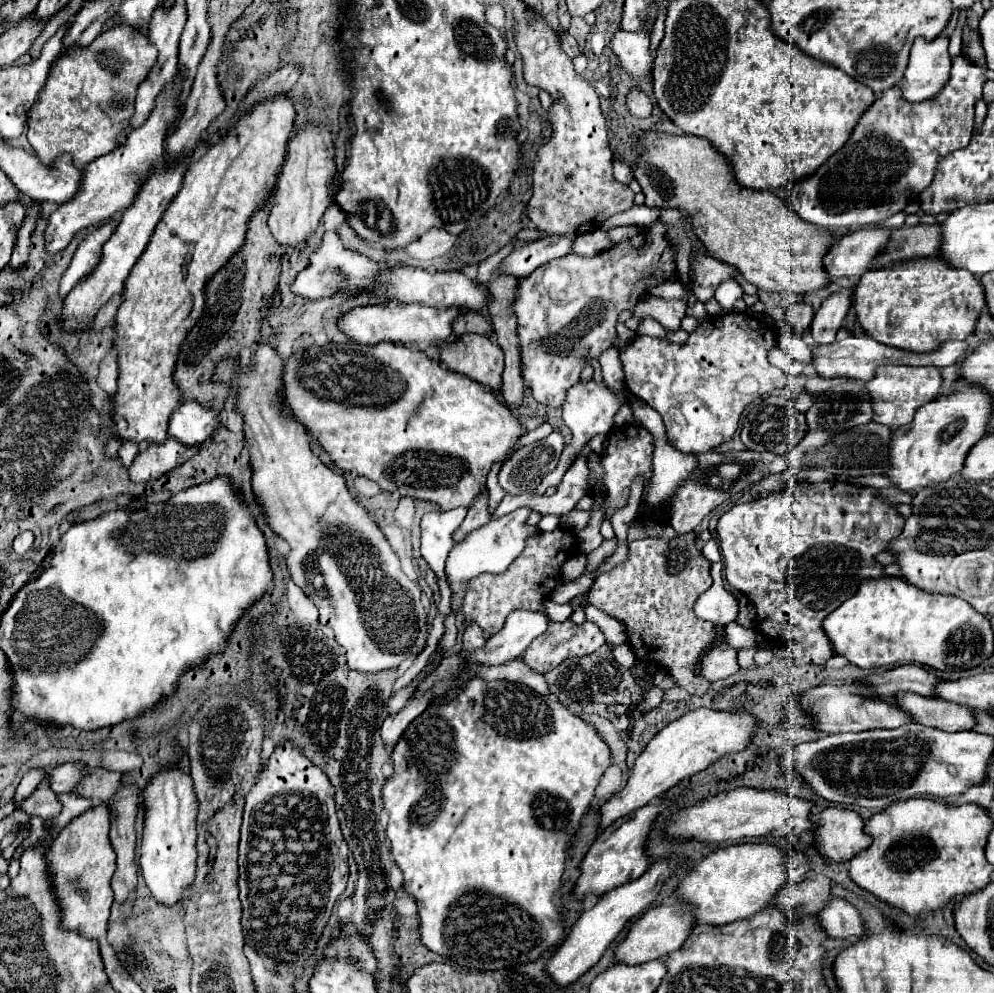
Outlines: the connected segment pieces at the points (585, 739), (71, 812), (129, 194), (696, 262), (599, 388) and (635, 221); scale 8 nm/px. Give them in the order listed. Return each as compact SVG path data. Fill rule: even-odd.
M477 677L467 681L467 685L461 685L457 691L449 693L445 701L431 703L417 719L413 719L411 725L403 731L403 737L397 741L395 749L391 751L391 761L395 775L391 775L381 789L383 805L389 815L385 833L391 841L393 859L403 871L403 887L411 897L415 897L419 907L421 943L427 949L451 959L453 963L477 971L517 967L521 963L535 961L549 947L561 943L563 915L553 905L553 895L561 887L561 877L567 861L567 841L579 829L579 821L589 809L595 787L599 785L603 771L611 765L609 747L597 735L597 731L589 727L583 719L571 715L567 707L551 701L549 697L543 697L541 693L533 691L523 683L485 681ZM491 895L499 895L501 903L493 905L491 899L497 897Z
M59 793L57 799L61 801L63 809L55 819L43 821L43 829L53 829L53 831L63 829L67 823L71 823L75 817L79 817L81 813L85 813L91 807L91 799L85 799L75 793Z
M177 77L159 95L157 107L153 109L153 113L149 115L149 119L145 121L145 125L139 127L139 129L135 129L129 135L129 139L127 139L127 143L123 147L113 149L111 153L107 153L107 155L91 161L85 167L79 193L67 205L57 207L51 213L49 221L47 221L47 233L45 233L45 251L47 253L53 255L53 253L63 251L79 229L85 229L89 225L103 223L103 221L111 219L113 213L121 213L123 209L127 209L131 205L131 201L135 199L135 195L137 195L137 191L139 191L139 187L141 187L147 171L161 157L161 153L165 149L167 127L173 123L173 119L177 115L175 103L177 103L179 91L175 91L175 87L179 87Z
M697 253L691 261L691 273L695 273L693 291L695 291L697 299L705 303L713 297L719 283L723 283L725 279L733 279L737 269L727 263L715 261L713 257Z
M593 377L587 381L579 381L579 385L573 385L567 391L567 399L563 403L563 421L565 425L573 431L573 441L569 447L563 449L561 455L561 463L554 471L549 473L543 478L541 485L537 487L537 491L532 491L533 496L541 496L545 493L546 489L550 486L557 486L567 470L567 463L571 463L571 459L581 451L581 447L597 433L609 433L613 427L613 415L619 411L619 407L627 403L627 397L623 395L621 389L611 391L605 383L597 383Z
M633 205L621 215L615 215L613 219L623 219L623 225L653 225L659 219L661 211L647 209L647 205Z

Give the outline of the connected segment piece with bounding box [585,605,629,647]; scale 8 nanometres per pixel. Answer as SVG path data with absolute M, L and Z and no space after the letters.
M587 605L585 615L587 615L587 621L595 623L603 631L605 641L609 643L609 647L617 647L617 645L623 645L623 643L629 641L625 625L621 621L617 621L615 617L607 615L605 611L601 611L601 609L593 607L593 605Z

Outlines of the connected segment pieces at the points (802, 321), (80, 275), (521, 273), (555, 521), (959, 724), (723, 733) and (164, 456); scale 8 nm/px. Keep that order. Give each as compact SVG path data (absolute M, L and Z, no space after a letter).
M799 301L793 305L793 321L791 321L791 329L799 335L803 335L813 319L813 307L805 301Z
M111 219L107 223L103 223L101 227L97 227L95 231L91 231L83 241L81 245L77 247L75 255L73 255L73 261L69 263L67 271L63 273L61 277L61 283L59 283L59 297L65 299L67 293L83 279L87 279L95 267L99 265L101 261L101 251L103 251L103 245L109 241L109 237L115 233L119 221Z
M549 235L537 241L531 241L523 247L513 249L509 257L503 259L503 263L493 271L497 273L513 273L517 277L527 277L537 267L569 255L571 253L571 241L575 241L575 235Z
M545 515L538 523L538 529L543 532L551 532L560 526L560 518L553 515Z
M915 693L895 695L899 709L903 709L915 723L943 729L943 731L965 731L975 725L971 711L965 705L955 705L935 697L921 697Z
M695 709L681 719L669 723L659 735L655 735L645 751L637 757L627 785L615 793L609 801L601 805L599 829L607 829L617 819L633 813L635 809L645 807L657 799L663 791L671 789L681 779L691 777L697 771L703 771L707 765L717 761L723 755L743 751L753 735L755 719L747 713L721 713L713 709Z
M171 437L163 445L151 445L143 453L137 453L133 465L129 467L129 479L133 483L149 483L175 467L183 465L197 453L199 447L185 447Z

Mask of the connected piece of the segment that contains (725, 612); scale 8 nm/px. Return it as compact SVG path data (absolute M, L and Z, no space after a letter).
M713 577L711 589L695 603L695 615L699 619L711 621L717 627L725 627L737 619L737 599L725 589L723 577Z

